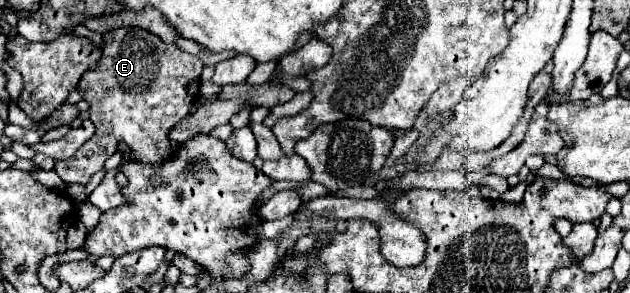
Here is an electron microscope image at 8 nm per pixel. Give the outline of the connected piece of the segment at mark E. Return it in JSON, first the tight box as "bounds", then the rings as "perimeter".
{"bounds":[55,27,203,185],"perimeter":[[[135,27],[113,29],[103,35],[103,41],[105,41],[105,49],[101,61],[97,63],[95,69],[89,69],[79,83],[79,89],[85,93],[83,99],[91,103],[89,113],[95,125],[95,137],[87,141],[71,159],[55,163],[55,173],[65,183],[87,185],[91,175],[103,169],[103,163],[115,153],[119,141],[123,141],[127,147],[131,147],[137,153],[137,163],[141,165],[155,165],[155,163],[169,161],[175,153],[175,147],[169,143],[167,131],[173,127],[173,123],[181,121],[189,113],[189,107],[199,95],[203,61],[197,55],[189,55],[181,51],[177,45],[165,45],[157,35]]]}

